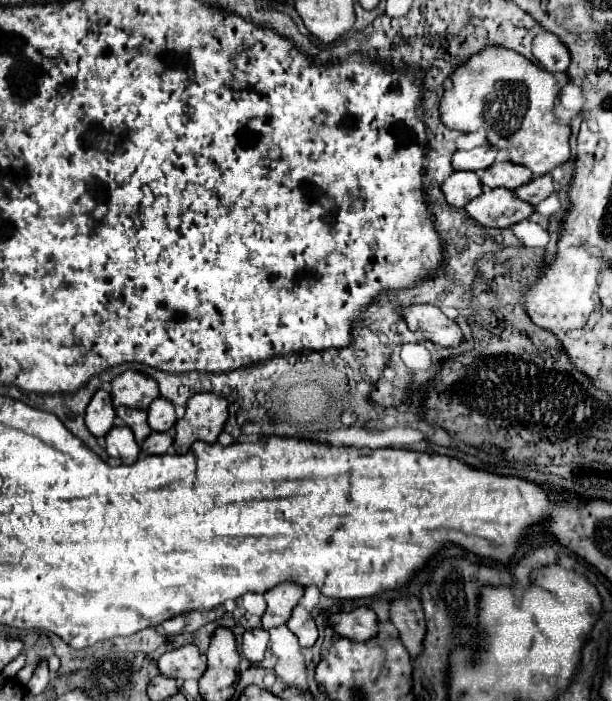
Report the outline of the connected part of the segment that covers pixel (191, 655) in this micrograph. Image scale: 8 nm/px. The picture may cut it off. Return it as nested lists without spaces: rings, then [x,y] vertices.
[[[193,643],[173,649],[173,651],[167,651],[159,657],[159,671],[165,677],[177,675],[173,679],[181,679],[181,681],[195,679],[197,681],[205,669],[207,669],[207,661],[201,655],[199,647]]]

